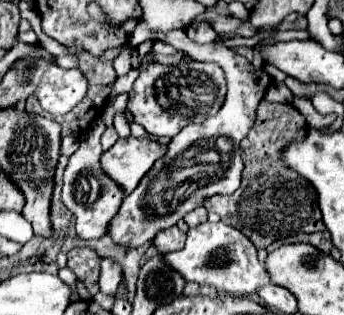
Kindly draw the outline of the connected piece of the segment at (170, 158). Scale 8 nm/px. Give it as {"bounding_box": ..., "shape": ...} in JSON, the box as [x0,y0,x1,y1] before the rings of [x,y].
{"bounding_box":[108,30,270,248],"shape":[[[172,30],[168,34],[155,33],[155,39],[174,46],[176,50],[186,52],[198,62],[214,62],[226,72],[228,94],[220,112],[206,120],[204,124],[190,124],[182,128],[168,144],[168,150],[150,172],[140,180],[138,188],[130,192],[118,210],[118,214],[108,224],[108,236],[114,244],[124,248],[138,248],[164,230],[172,228],[180,218],[190,210],[202,206],[208,198],[216,194],[230,196],[240,188],[242,180],[242,158],[240,158],[240,140],[248,134],[250,124],[254,122],[254,112],[260,100],[264,98],[266,88],[270,86],[270,76],[264,70],[254,70],[252,64],[236,54],[230,48],[214,44],[194,44],[182,30]]]}

